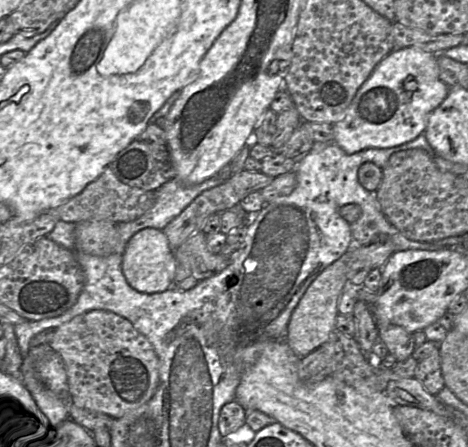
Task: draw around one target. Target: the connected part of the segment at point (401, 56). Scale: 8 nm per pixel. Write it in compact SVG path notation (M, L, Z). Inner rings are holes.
M419 47L393 50L358 89L343 119L331 124L333 142L353 154L412 141L425 132L428 116L445 100L449 89L440 77L437 54Z

